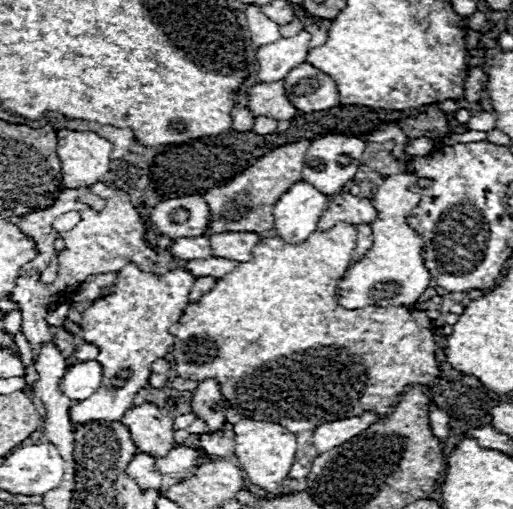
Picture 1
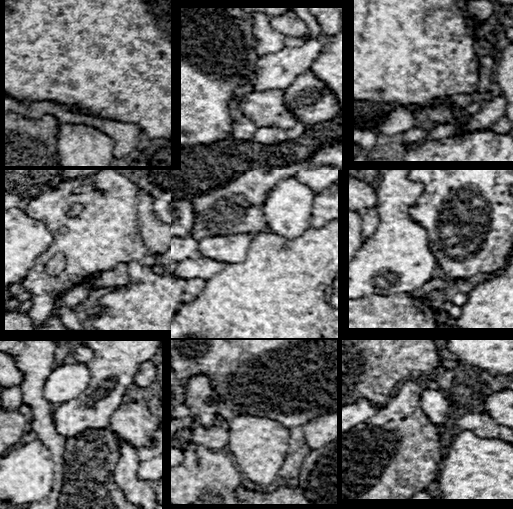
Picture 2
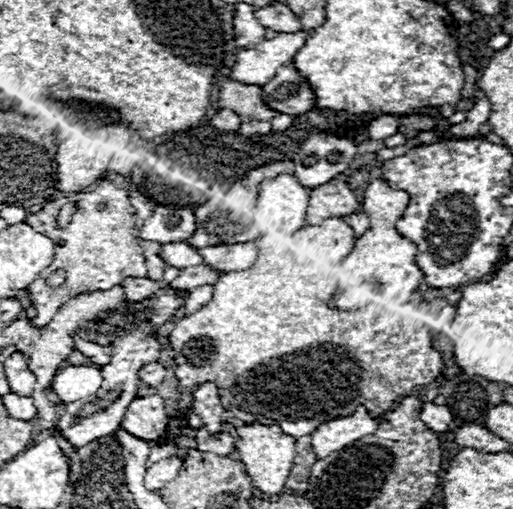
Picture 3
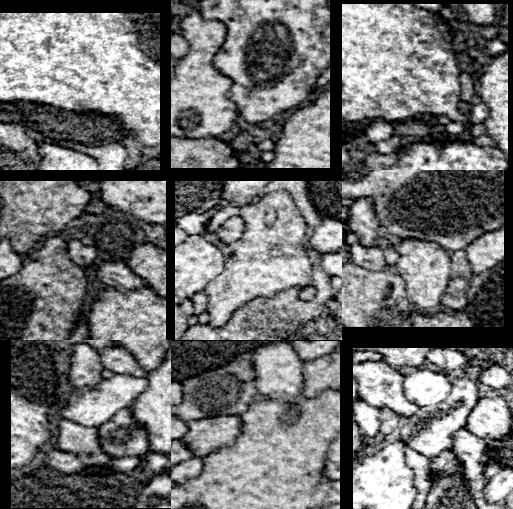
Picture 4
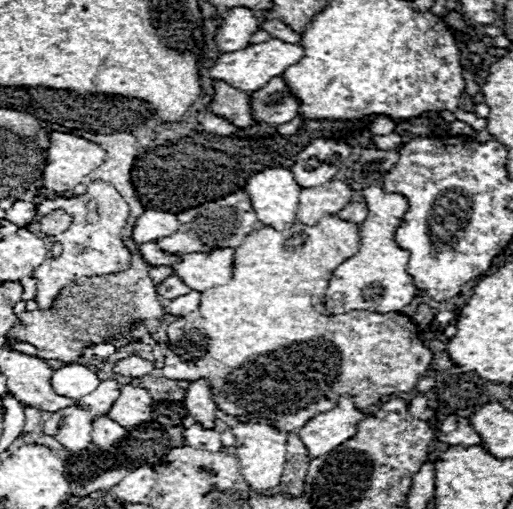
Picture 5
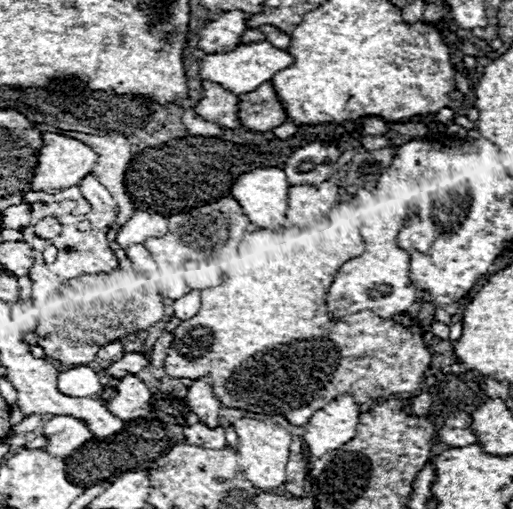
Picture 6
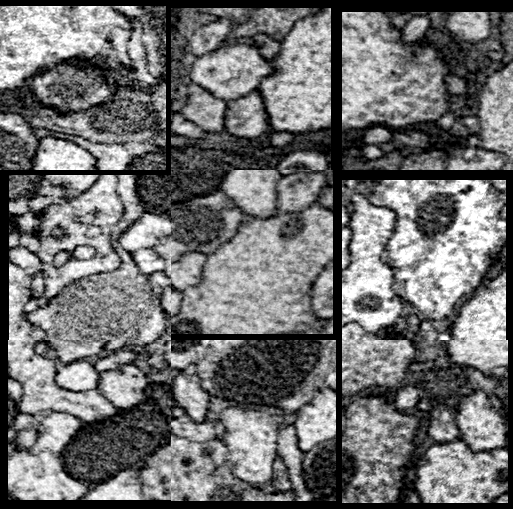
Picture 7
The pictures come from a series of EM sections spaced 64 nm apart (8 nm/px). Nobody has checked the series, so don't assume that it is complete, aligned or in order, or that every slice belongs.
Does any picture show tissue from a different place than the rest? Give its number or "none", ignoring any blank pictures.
none

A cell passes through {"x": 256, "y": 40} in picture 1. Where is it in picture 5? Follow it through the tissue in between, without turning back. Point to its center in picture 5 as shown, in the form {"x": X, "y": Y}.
{"x": 234, "y": 34}

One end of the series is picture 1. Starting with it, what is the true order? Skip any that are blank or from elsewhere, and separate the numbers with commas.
1, 2, 3, 4, 5, 6, 7

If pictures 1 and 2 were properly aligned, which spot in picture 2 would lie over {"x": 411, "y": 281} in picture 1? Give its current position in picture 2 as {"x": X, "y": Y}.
{"x": 417, "y": 270}

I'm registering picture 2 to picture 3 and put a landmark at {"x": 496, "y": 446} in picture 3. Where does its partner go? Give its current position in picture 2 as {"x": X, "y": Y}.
{"x": 492, "y": 433}

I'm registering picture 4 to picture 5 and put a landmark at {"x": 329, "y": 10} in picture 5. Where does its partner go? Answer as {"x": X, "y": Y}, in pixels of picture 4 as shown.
{"x": 169, "y": 347}

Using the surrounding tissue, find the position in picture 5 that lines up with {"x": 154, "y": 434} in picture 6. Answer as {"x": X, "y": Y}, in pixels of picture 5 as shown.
{"x": 149, "y": 436}

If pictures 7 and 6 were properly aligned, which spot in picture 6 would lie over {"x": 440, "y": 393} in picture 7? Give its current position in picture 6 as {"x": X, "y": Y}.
{"x": 450, "y": 398}

